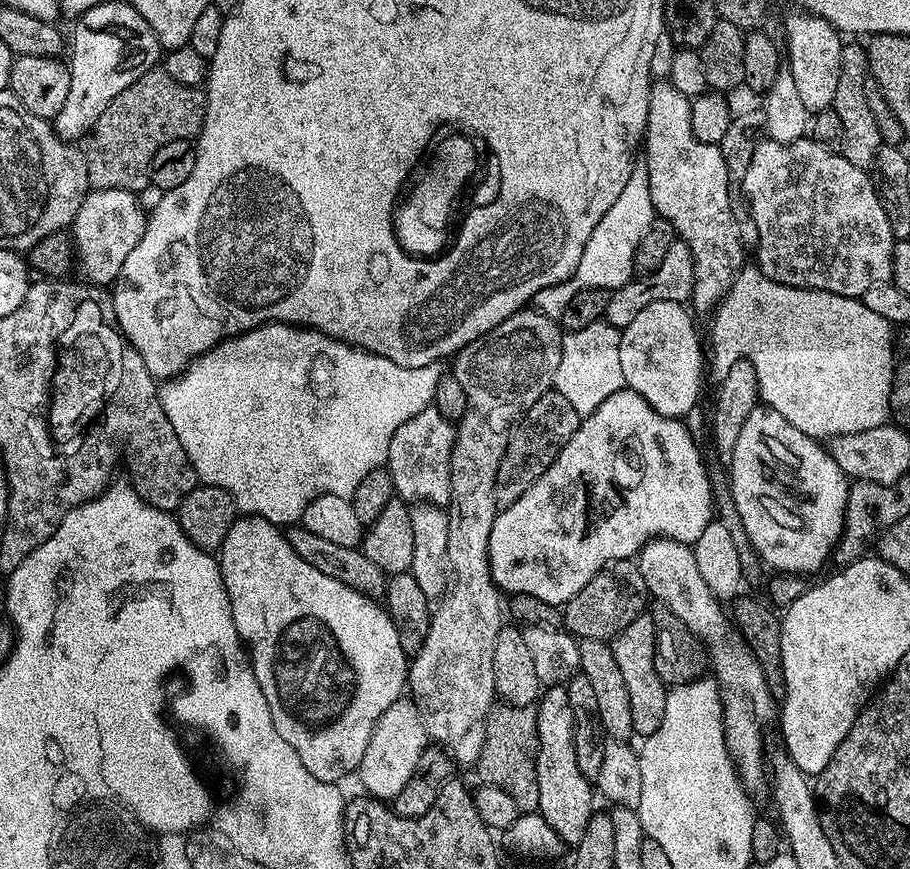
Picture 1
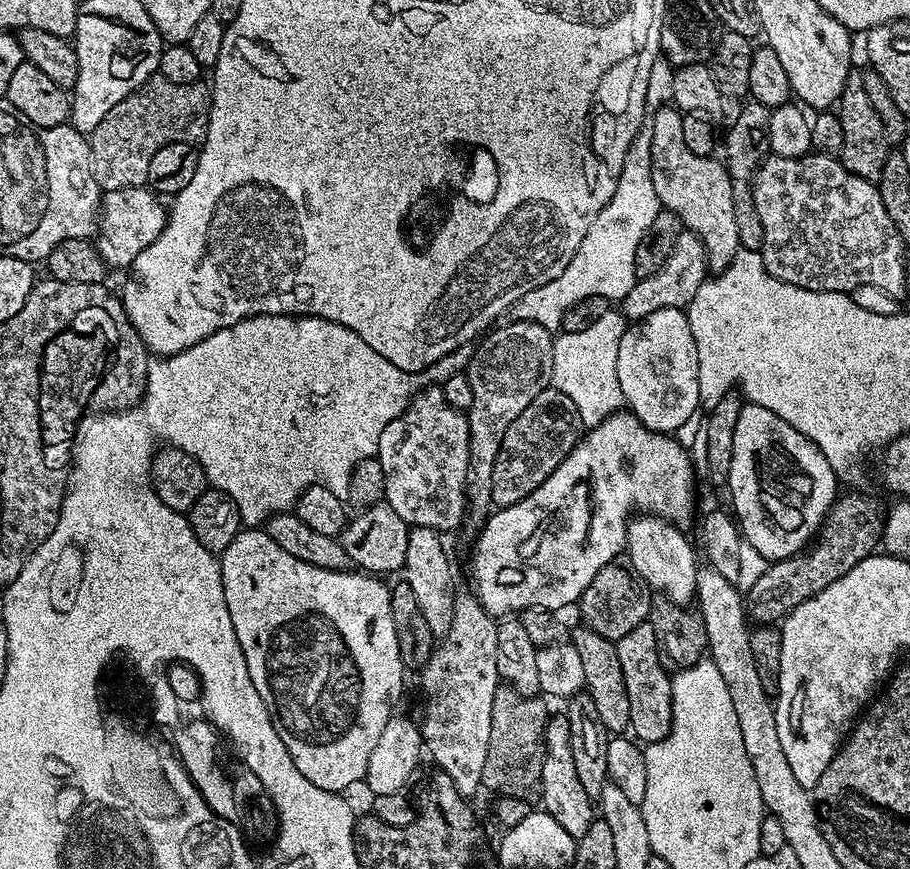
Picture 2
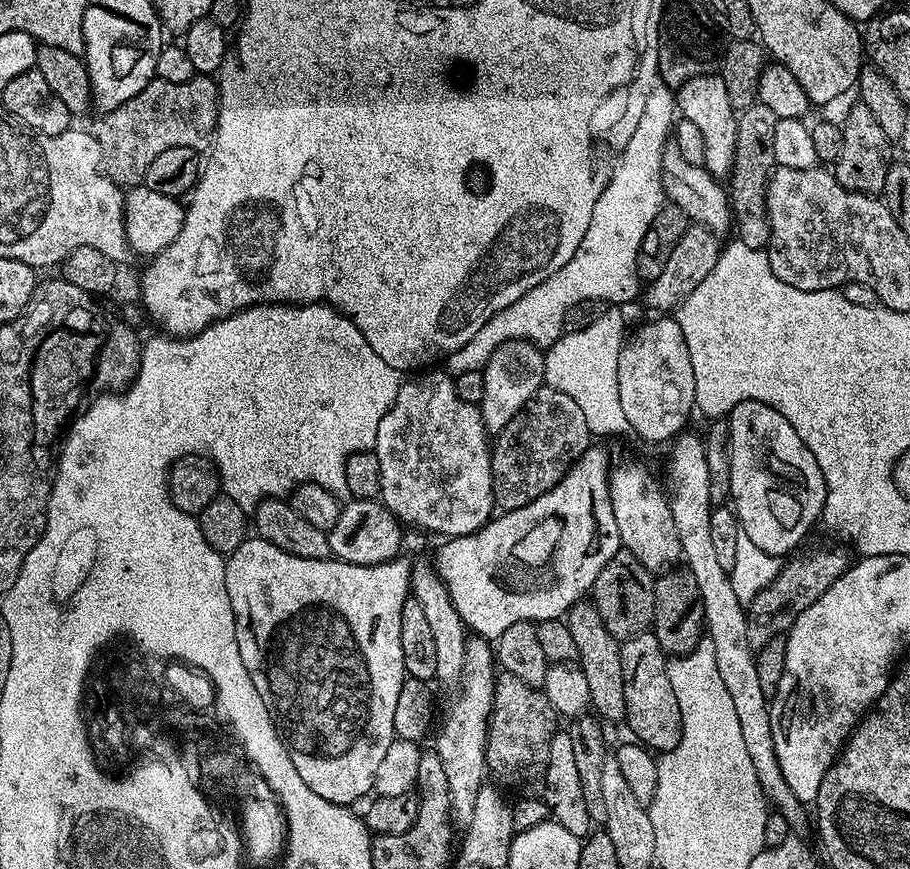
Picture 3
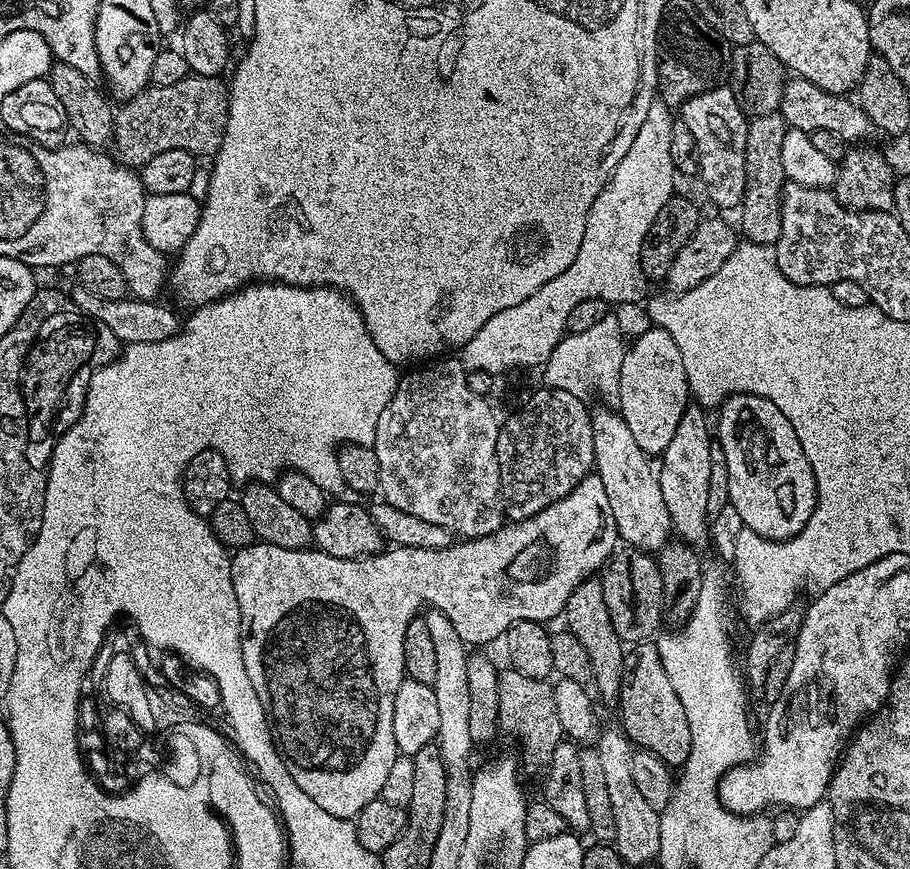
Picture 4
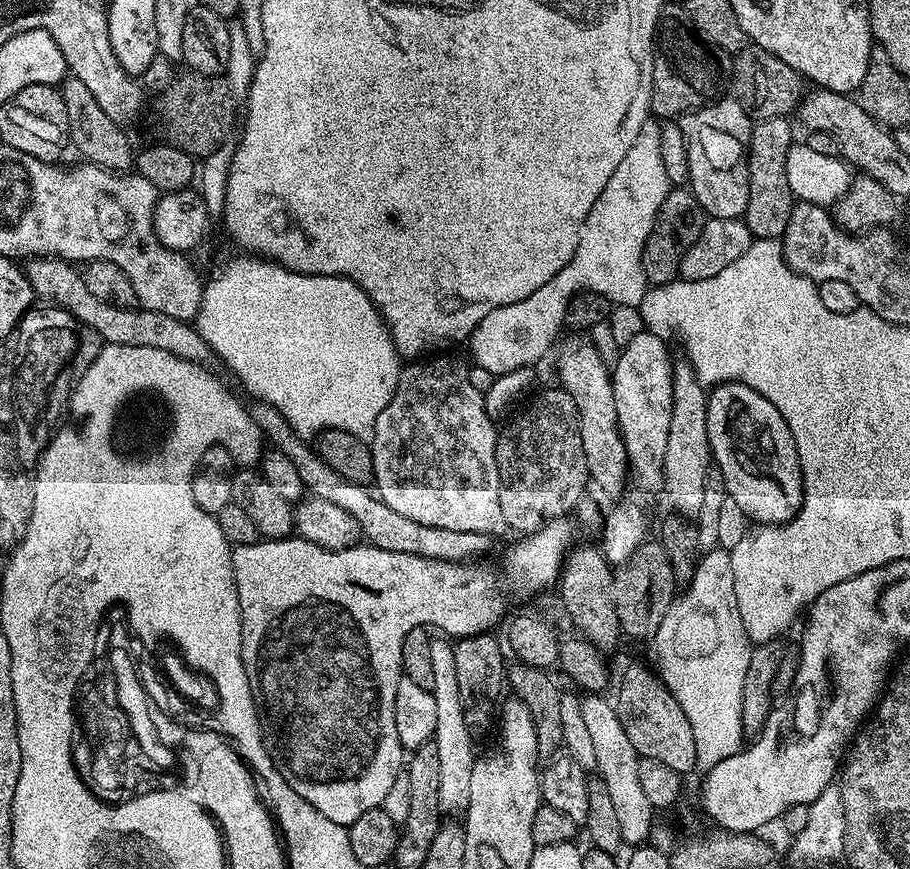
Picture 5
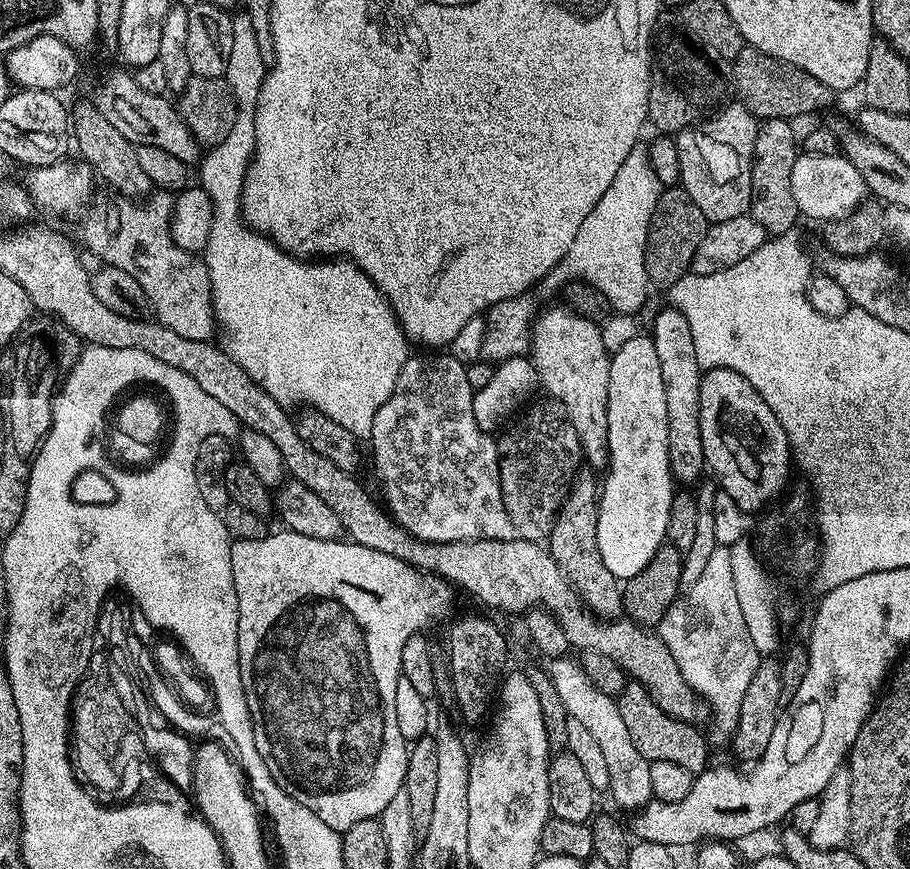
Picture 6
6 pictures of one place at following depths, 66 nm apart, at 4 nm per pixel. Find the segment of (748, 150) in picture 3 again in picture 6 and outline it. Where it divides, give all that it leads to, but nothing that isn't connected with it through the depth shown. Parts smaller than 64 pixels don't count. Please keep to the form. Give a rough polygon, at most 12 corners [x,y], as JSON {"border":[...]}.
{"border":[[757,127],[750,214],[773,237],[797,227],[798,132]]}

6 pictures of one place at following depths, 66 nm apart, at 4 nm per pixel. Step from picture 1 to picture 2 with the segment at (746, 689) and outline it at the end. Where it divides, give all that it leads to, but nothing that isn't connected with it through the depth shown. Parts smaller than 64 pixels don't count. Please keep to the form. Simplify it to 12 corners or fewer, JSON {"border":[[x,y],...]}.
{"border":[[661,516],[628,521],[626,560],[653,593],[696,599],[698,552]]}

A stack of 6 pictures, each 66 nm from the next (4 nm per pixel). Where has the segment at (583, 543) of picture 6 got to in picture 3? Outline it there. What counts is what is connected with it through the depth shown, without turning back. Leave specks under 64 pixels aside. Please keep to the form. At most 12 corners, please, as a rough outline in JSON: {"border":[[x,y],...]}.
{"border":[[591,599],[568,609],[590,708],[621,723],[626,682],[621,641]]}

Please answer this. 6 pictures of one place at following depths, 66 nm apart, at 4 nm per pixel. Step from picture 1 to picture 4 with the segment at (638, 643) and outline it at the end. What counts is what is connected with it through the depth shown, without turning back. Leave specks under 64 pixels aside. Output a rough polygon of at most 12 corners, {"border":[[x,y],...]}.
{"border":[[655,643],[625,651],[619,727],[683,766],[692,745]]}

